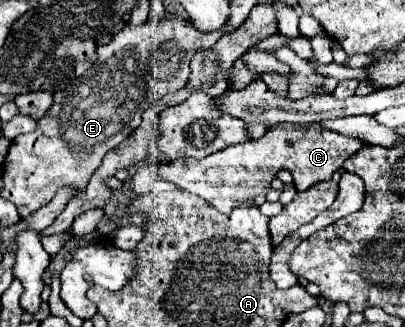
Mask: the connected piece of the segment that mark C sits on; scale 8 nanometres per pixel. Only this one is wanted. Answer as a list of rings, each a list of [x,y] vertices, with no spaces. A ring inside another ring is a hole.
[[[283,123],[267,131],[257,141],[245,141],[217,151],[201,161],[183,157],[157,167],[161,179],[207,199],[221,213],[231,213],[241,201],[255,199],[265,189],[271,189],[271,181],[281,169],[293,175],[297,191],[305,191],[319,181],[329,181],[331,175],[343,167],[345,159],[355,155],[365,143],[359,139],[349,139],[345,135],[323,129],[319,123],[295,125]]]

